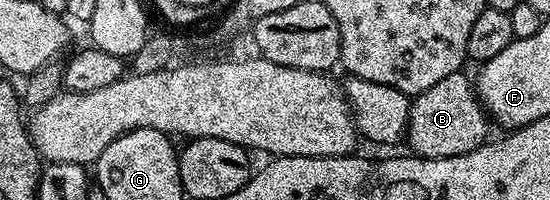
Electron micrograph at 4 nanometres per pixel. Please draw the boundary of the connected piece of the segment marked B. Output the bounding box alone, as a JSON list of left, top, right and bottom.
[405,72,493,158]

